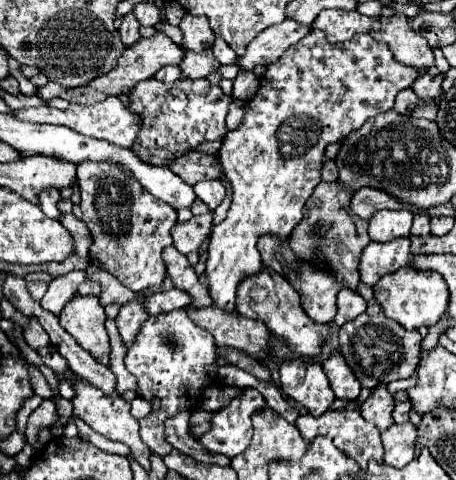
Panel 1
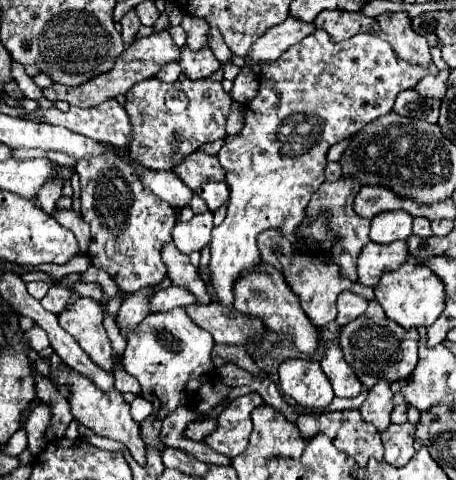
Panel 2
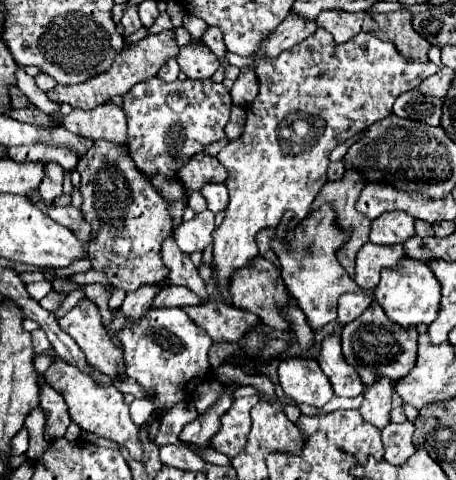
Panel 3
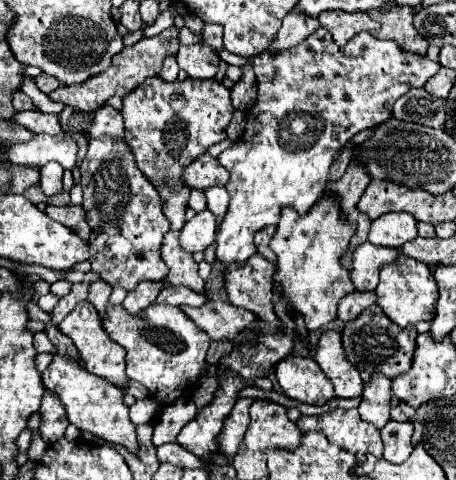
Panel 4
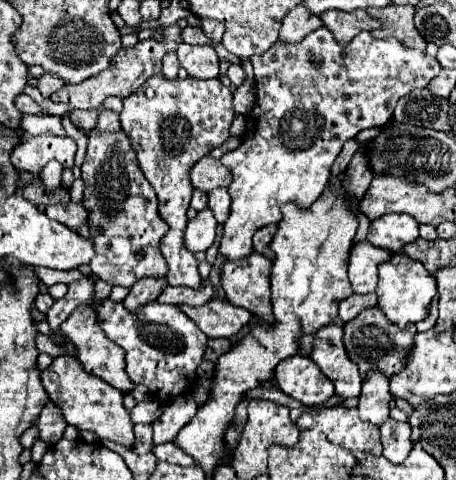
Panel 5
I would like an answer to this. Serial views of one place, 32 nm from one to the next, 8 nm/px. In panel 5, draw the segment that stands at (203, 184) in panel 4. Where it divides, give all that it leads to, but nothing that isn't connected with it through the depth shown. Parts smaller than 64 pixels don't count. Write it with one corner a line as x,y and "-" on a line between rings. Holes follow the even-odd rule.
204,156
200,158
192,168
190,168
190,184
202,192
210,192
212,188
226,188
228,180
232,174
228,172
228,168
224,168
218,160
214,160
212,156

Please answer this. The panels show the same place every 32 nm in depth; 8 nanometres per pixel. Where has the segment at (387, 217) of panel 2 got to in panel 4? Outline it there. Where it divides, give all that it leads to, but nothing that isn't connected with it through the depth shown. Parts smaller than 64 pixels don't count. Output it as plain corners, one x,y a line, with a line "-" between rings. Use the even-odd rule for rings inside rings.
388,212
372,222
368,240
376,246
398,248
416,236
416,220
408,212

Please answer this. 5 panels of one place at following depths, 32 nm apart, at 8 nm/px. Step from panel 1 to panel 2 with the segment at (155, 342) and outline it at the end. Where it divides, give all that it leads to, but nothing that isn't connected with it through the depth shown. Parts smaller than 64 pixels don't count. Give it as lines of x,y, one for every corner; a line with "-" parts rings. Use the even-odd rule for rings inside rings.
174,308
168,312
156,312
146,316
140,322
140,328
128,338
122,364
128,374
132,374
142,388
142,396
154,404
152,414
142,420
140,436
142,440
164,452
168,446
160,440
162,420
172,414
182,404
192,404
200,384
206,382
206,376
214,372
212,366
212,348
214,340
208,332
200,330
186,314
184,308

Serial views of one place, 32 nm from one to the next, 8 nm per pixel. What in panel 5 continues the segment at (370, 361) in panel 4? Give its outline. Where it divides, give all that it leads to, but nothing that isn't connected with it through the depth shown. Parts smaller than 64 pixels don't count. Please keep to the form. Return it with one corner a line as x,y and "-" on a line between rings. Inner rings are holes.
378,306
366,308
352,322
344,324
344,346
346,346
348,358
360,368
364,380
366,380
368,372
372,372
372,370
380,370
388,378
394,376
396,372
402,372
406,368
408,356
412,352
414,336
416,336
416,326
414,324
408,324
408,328
402,330
396,324
388,322
384,312

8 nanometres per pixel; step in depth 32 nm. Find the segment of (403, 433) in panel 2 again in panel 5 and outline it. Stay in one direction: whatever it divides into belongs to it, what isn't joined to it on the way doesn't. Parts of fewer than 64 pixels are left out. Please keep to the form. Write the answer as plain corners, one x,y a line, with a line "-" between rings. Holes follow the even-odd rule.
388,418
384,426
380,426
380,432
382,432
382,444
384,444
384,458
388,458
394,464
400,464
402,460
406,460
406,456
412,450
412,442
410,442
412,426
408,422
396,422

